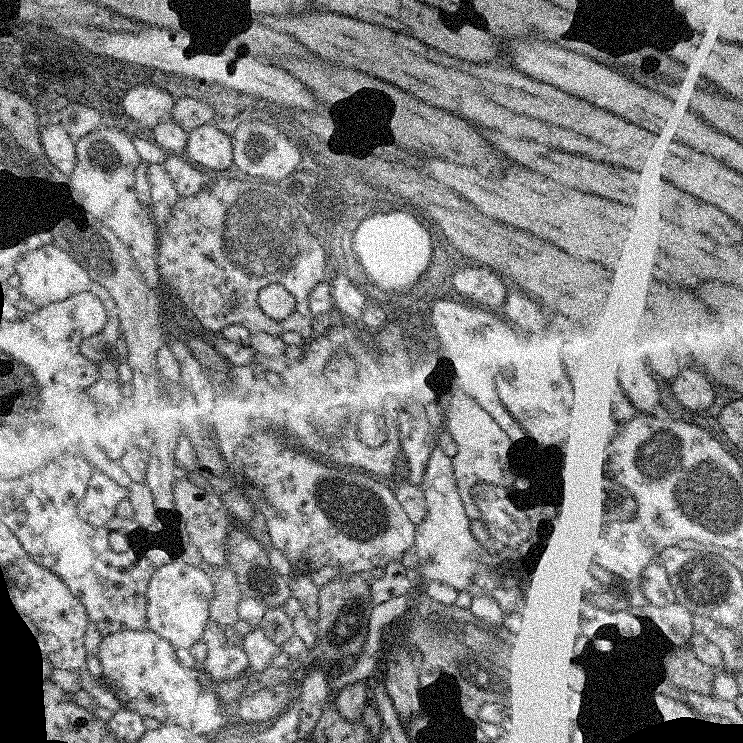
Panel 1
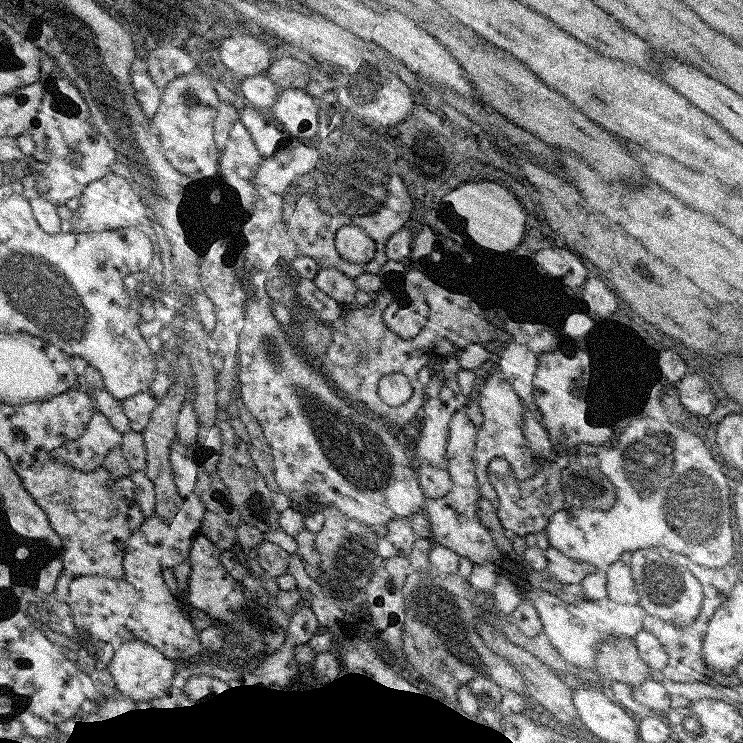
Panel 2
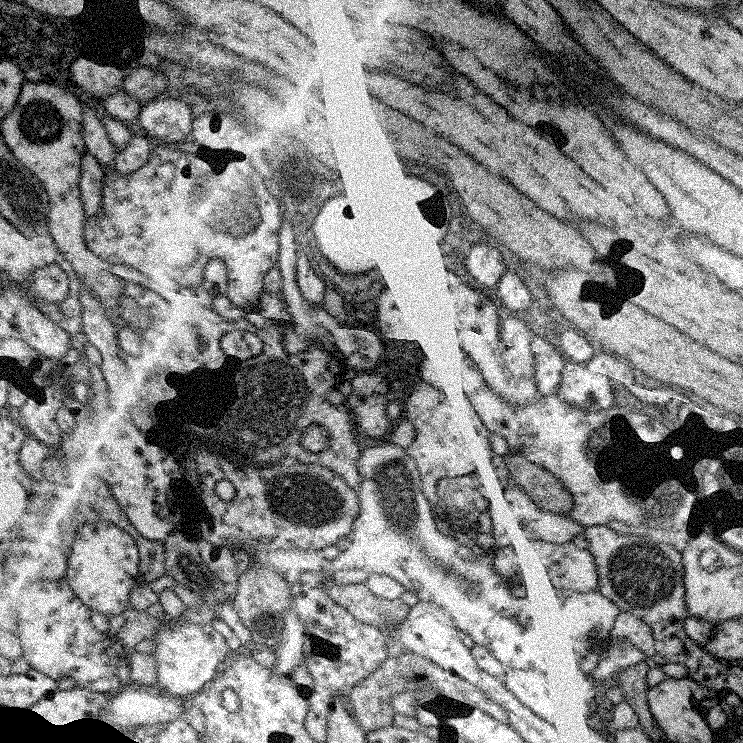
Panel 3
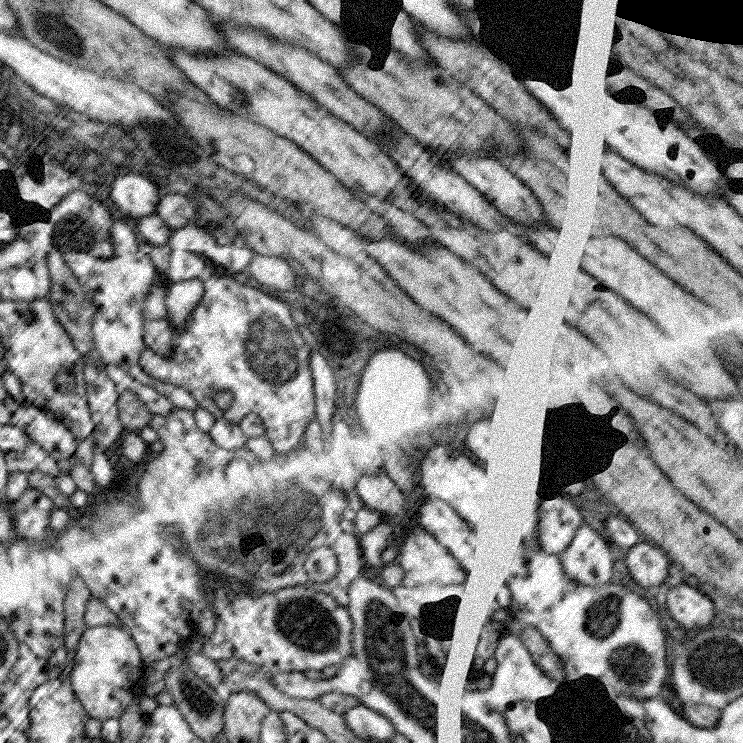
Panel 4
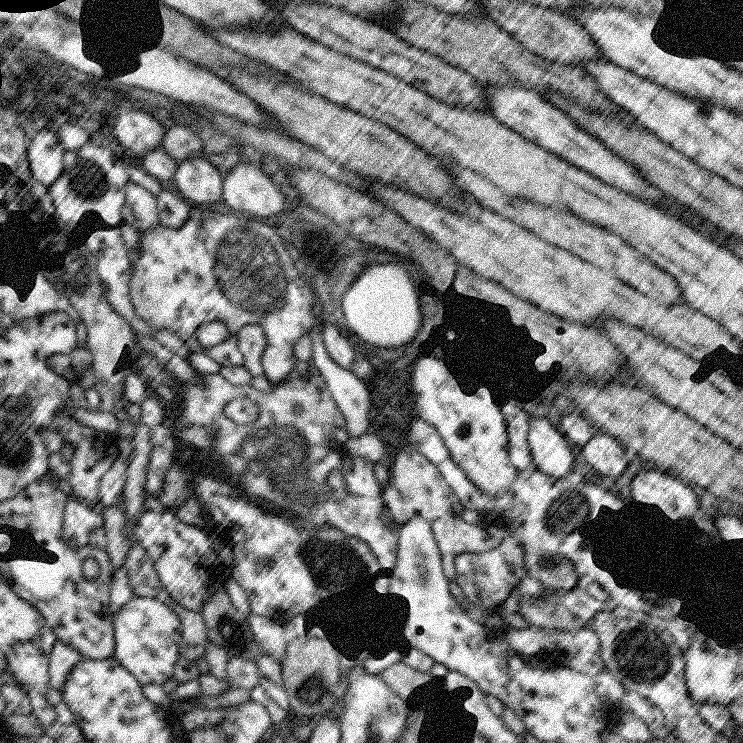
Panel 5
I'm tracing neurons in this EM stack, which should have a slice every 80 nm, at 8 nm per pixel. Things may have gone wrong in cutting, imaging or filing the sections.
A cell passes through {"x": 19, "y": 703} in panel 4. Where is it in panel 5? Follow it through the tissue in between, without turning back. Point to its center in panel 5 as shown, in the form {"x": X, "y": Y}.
{"x": 64, "y": 657}

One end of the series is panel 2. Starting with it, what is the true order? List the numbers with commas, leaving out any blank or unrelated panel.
2, 1, 5, 3, 4

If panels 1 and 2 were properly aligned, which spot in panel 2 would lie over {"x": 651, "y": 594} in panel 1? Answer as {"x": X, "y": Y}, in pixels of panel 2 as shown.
{"x": 607, "y": 587}

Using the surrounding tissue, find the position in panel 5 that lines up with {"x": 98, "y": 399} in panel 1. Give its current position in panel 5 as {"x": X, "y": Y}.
{"x": 99, "y": 422}

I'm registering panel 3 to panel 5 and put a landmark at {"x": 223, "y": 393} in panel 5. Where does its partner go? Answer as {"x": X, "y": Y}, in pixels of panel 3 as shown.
{"x": 221, "y": 329}

